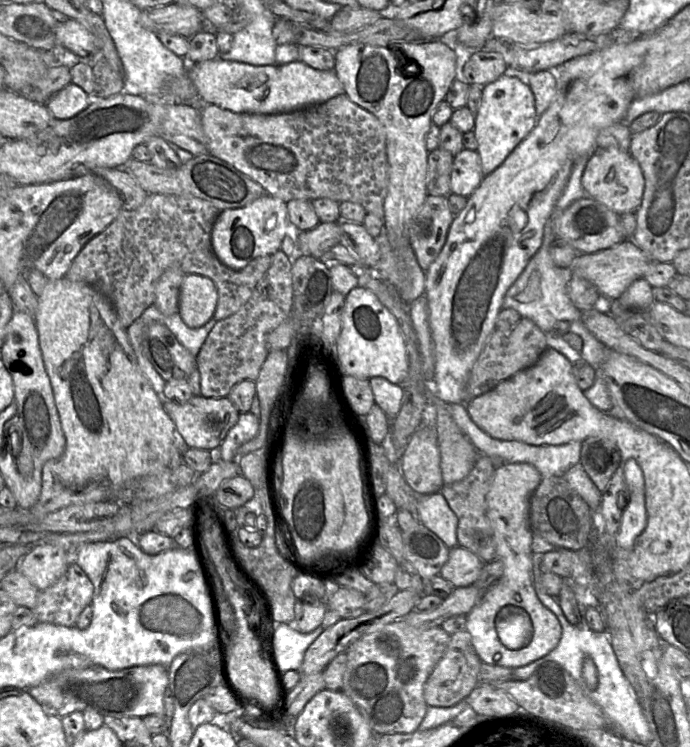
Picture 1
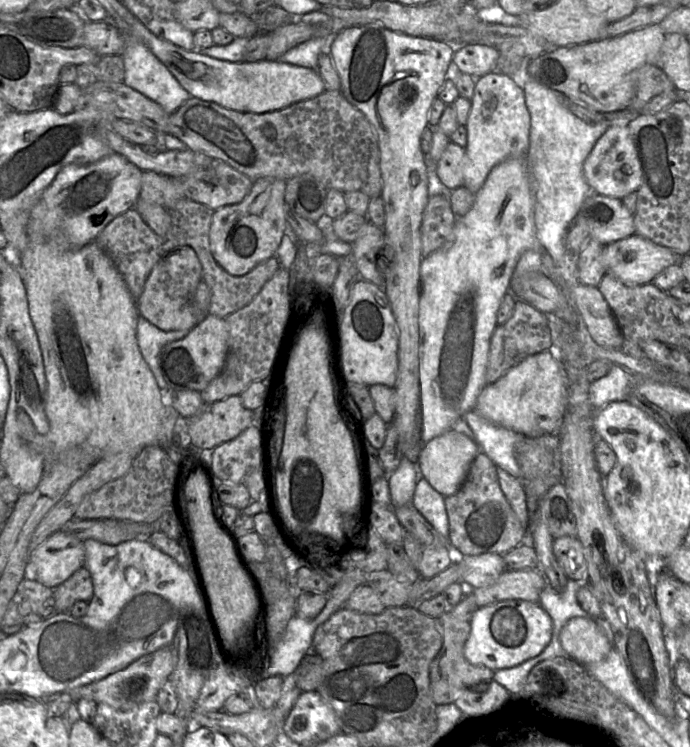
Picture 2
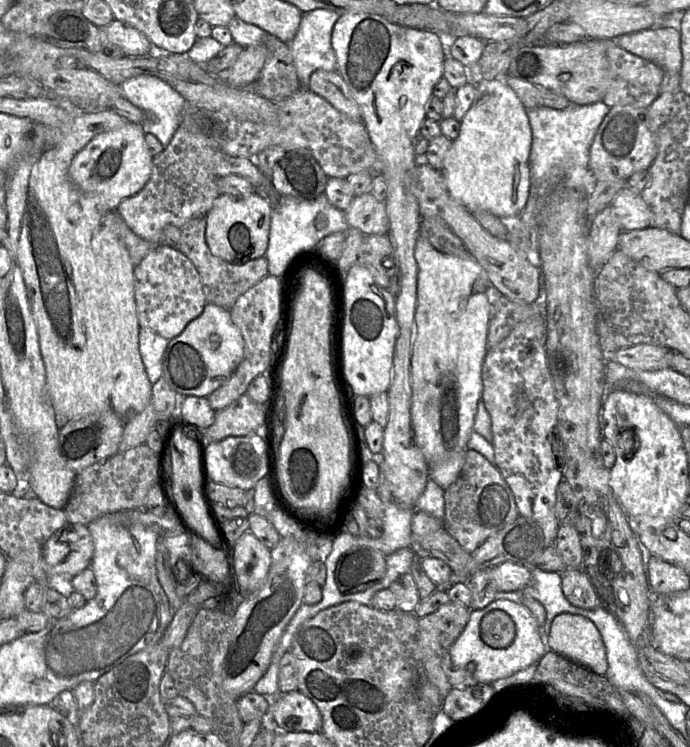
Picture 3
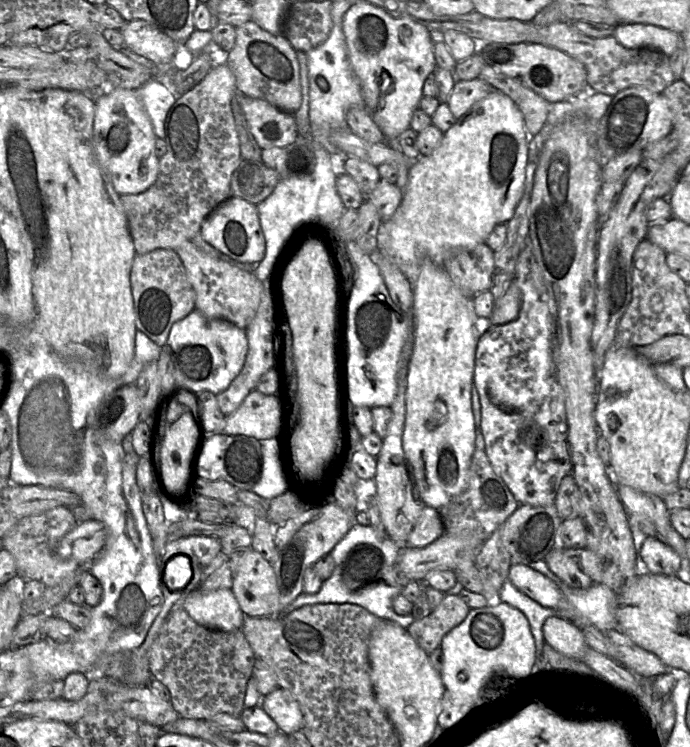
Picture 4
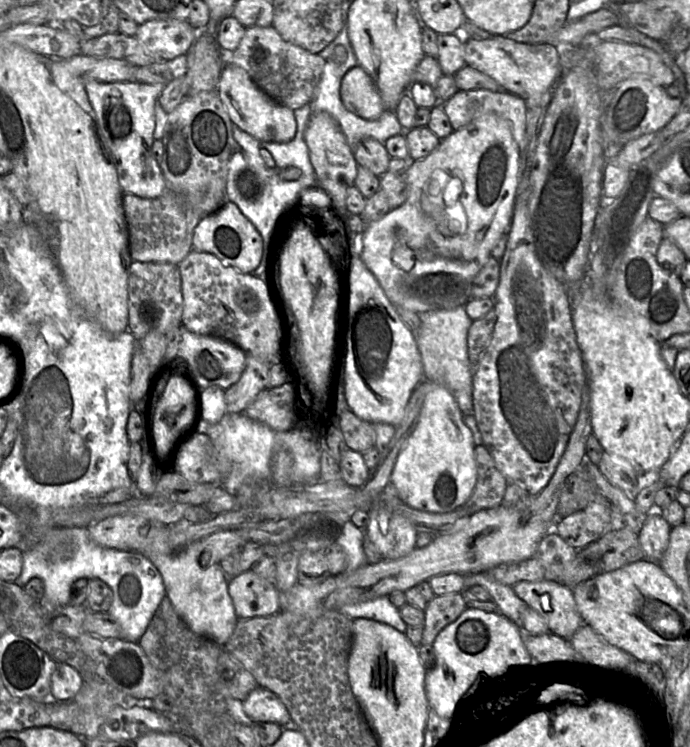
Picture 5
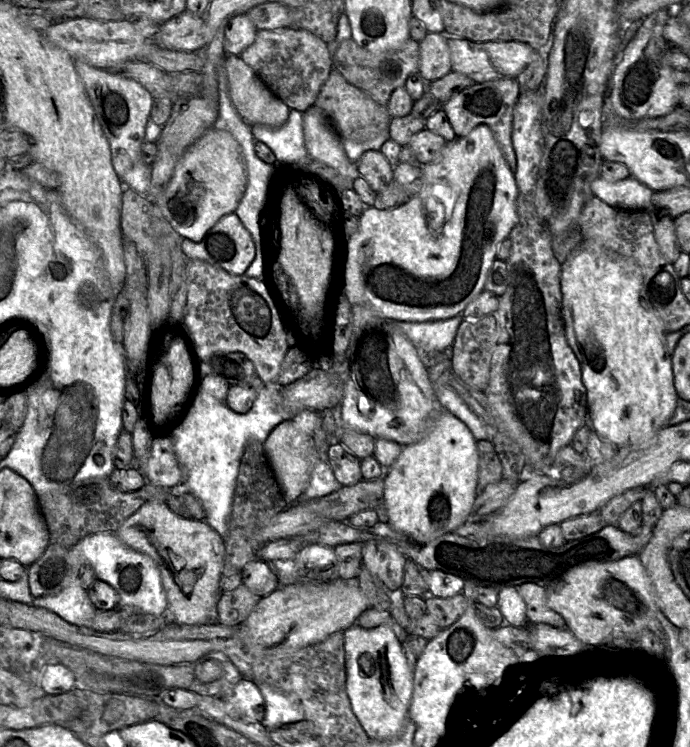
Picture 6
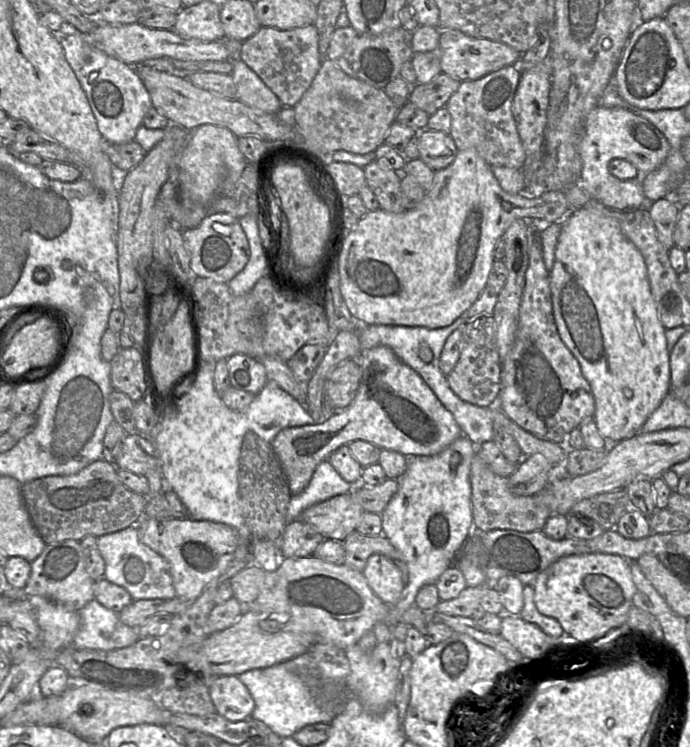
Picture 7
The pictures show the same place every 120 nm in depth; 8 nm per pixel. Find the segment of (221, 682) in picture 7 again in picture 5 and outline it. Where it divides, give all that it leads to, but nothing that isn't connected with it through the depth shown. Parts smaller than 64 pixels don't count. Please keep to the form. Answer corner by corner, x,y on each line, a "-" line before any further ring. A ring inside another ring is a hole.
261,686
252,690
242,701
244,712
254,722
272,722
282,728
291,724
291,716
285,704
272,691

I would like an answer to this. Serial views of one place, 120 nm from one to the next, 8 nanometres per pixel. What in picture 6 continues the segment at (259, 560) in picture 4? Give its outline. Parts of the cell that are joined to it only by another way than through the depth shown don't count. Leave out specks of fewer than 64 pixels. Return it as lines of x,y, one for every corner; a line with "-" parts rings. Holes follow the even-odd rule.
242,583
234,590
221,592
216,607
216,622
226,626
241,624
260,599

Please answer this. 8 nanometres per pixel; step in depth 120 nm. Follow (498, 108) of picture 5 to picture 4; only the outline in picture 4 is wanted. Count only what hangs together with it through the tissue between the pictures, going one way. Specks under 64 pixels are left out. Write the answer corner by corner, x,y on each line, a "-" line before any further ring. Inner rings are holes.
479,78
456,81
447,104
453,116
460,119
476,102
488,96
494,89

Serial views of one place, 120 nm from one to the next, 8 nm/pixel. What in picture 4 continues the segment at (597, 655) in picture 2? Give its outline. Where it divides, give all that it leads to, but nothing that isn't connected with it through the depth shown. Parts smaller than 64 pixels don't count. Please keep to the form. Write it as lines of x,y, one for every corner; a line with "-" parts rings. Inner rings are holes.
552,616
543,624
544,641
557,652
575,659
583,659
588,649
582,629
569,620

